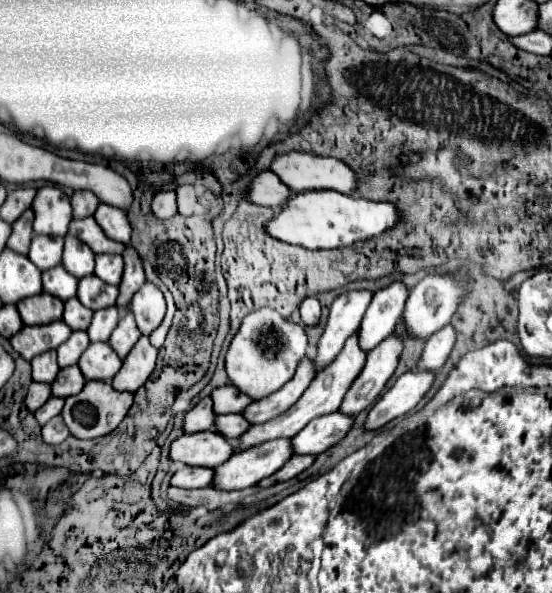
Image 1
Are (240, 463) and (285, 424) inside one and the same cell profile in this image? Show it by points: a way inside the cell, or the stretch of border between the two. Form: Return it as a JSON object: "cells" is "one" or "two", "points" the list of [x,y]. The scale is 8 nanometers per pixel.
{"cells":"two","points":[[235,452],[242,452],[250,449],[250,447],[262,446],[262,443],[267,443],[268,441],[273,441],[274,439],[291,440]]}

